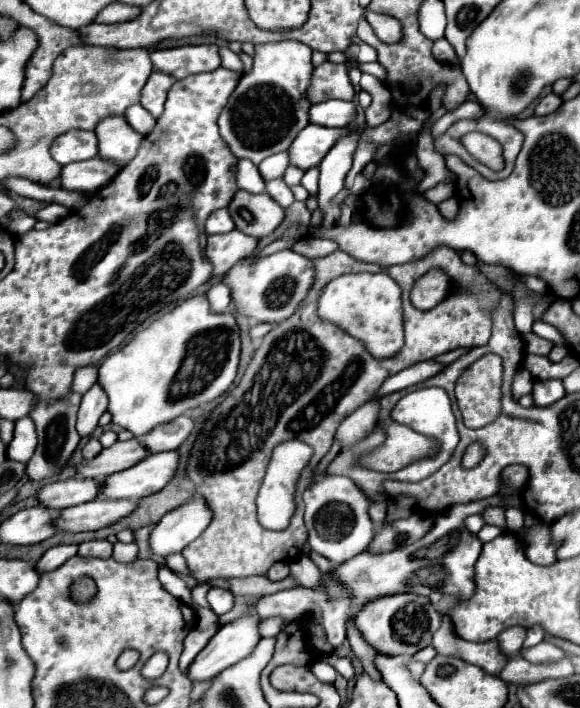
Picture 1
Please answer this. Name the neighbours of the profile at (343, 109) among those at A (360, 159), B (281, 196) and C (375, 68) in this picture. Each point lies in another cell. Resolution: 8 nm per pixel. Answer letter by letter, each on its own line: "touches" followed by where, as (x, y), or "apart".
A: apart
B: apart
C: apart

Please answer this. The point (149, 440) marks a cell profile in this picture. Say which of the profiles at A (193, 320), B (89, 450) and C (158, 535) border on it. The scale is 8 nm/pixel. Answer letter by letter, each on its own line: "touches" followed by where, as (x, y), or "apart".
A: touches (162, 424)
B: apart
C: apart

